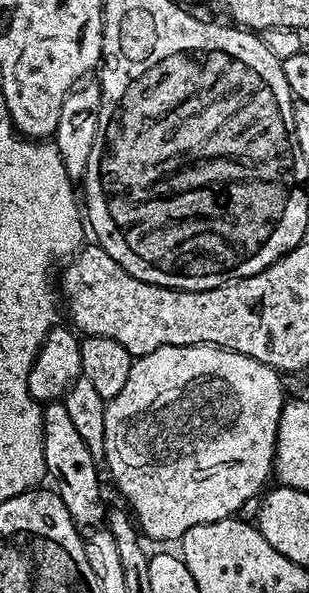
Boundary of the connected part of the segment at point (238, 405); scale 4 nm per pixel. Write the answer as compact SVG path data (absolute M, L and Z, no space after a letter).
M210 345L158 347L132 362L129 381L121 393L106 400L102 462L146 538L182 540L193 525L230 519L242 512L245 501L264 490L263 482L273 475L277 429L285 402L279 379L280 372L274 367Z

